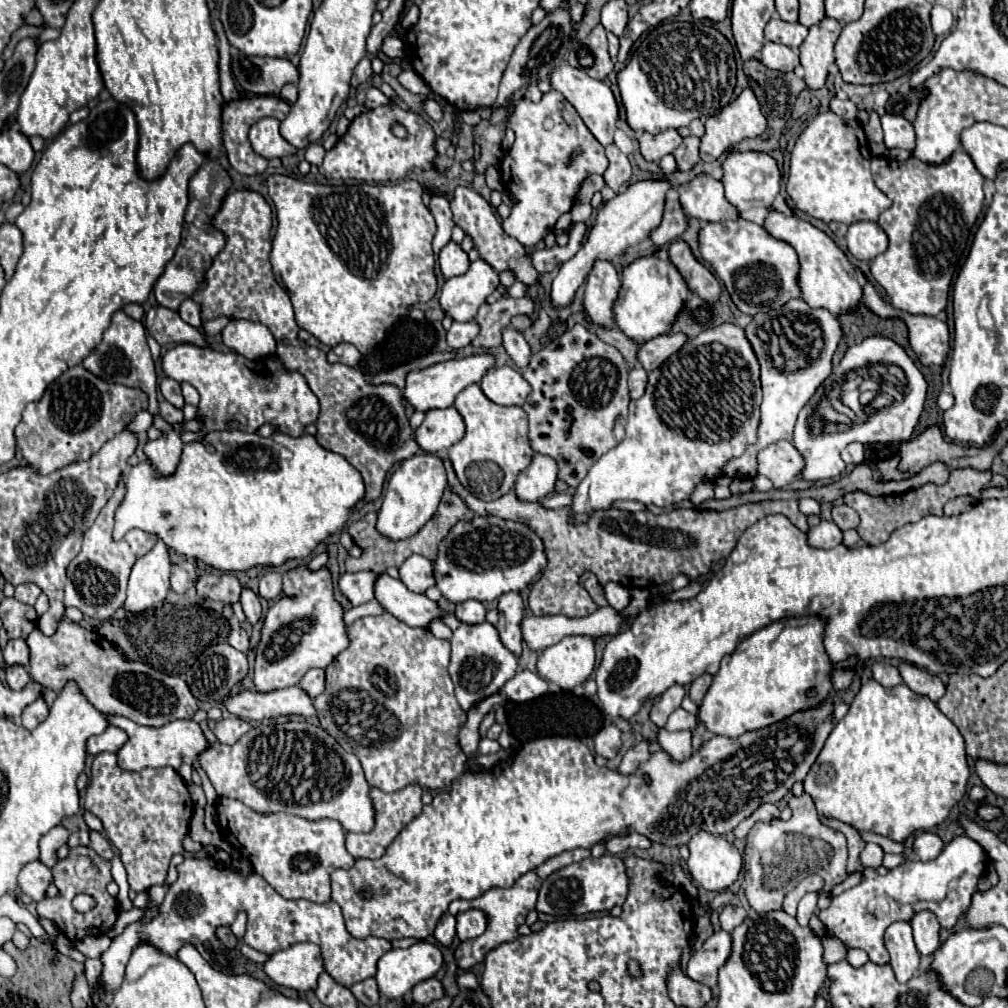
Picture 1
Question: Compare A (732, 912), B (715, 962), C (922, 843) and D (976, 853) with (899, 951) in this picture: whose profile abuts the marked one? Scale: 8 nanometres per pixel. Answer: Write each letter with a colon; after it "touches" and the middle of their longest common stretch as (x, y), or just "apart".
A: apart
B: apart
C: apart
D: touches (884, 936)

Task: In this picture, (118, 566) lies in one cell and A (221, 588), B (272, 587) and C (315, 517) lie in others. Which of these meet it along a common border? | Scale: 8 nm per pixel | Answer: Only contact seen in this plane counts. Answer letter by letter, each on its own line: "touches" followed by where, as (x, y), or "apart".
A: apart
B: apart
C: touches (132, 528)

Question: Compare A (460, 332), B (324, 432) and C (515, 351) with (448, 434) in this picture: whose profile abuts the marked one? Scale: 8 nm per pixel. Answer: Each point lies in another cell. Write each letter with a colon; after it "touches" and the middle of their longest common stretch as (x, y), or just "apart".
A: apart
B: touches (415, 439)
C: apart

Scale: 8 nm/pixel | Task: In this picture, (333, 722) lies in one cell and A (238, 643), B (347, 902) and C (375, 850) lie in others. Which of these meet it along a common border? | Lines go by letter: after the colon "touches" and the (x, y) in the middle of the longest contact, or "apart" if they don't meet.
A: apart
B: touches (451, 781)
C: touches (399, 789)

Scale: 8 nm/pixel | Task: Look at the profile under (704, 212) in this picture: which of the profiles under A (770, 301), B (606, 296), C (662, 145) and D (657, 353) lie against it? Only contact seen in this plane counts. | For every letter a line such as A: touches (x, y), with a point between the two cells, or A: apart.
A: touches (722, 221)
B: apart
C: apart
D: apart

